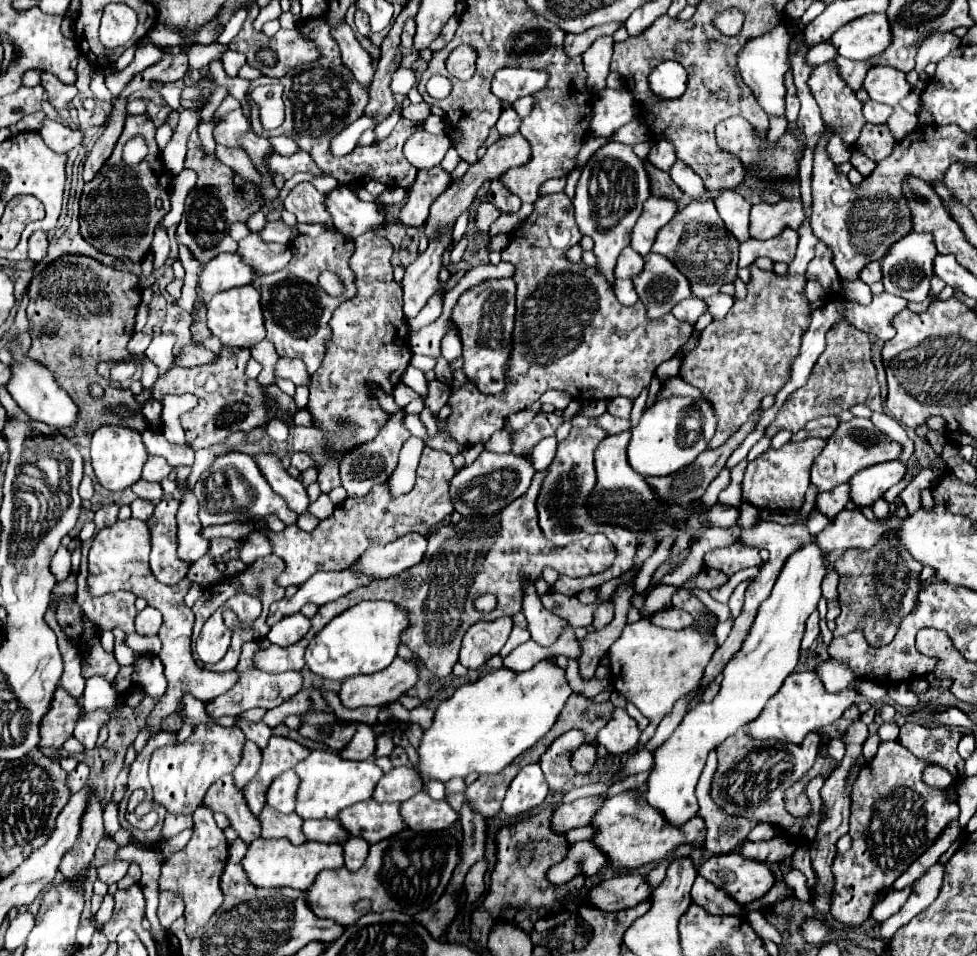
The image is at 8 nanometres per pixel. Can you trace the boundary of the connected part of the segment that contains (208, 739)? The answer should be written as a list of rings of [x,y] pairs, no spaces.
[[[199,724],[195,728],[195,732],[191,734],[189,740],[185,740],[183,744],[175,744],[175,746],[163,746],[159,750],[153,752],[151,756],[151,764],[149,764],[149,782],[153,786],[153,802],[167,808],[169,812],[177,812],[177,814],[193,814],[195,808],[201,804],[207,792],[207,788],[225,774],[233,774],[233,770],[239,766],[241,754],[243,754],[243,732],[239,726],[231,726],[231,728],[223,728],[217,724]]]

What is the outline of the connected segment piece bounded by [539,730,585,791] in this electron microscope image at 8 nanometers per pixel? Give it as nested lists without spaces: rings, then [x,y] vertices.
[[[571,730],[559,736],[541,756],[539,766],[551,791],[563,789],[567,781],[577,776],[575,768],[571,768],[571,752],[581,744],[585,744],[583,732]]]

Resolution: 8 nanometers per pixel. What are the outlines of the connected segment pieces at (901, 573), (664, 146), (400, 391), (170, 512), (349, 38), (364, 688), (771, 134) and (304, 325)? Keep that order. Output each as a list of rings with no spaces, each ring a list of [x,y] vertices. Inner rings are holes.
[[[885,536],[867,552],[847,550],[835,562],[839,572],[839,606],[841,614],[837,618],[835,636],[845,636],[853,628],[861,628],[865,640],[873,646],[885,646],[895,636],[903,616],[911,614],[917,604],[917,594],[921,588],[919,572],[921,564],[895,540],[895,536]]]
[[[659,142],[657,144],[657,152],[649,154],[649,162],[655,164],[657,168],[669,172],[671,166],[677,162],[677,156],[675,156],[675,152],[673,152],[673,148],[671,148],[669,142]]]
[[[399,382],[399,384],[395,386],[393,398],[395,398],[395,402],[397,402],[397,406],[399,406],[399,408],[405,408],[405,406],[407,406],[411,400],[419,398],[419,394],[417,394],[415,390],[411,390],[409,386],[405,386],[403,382]]]
[[[165,496],[155,506],[153,516],[147,520],[151,532],[151,570],[163,584],[179,584],[189,570],[189,564],[177,558],[177,508],[179,502],[171,496]]]
[[[339,24],[337,28],[331,28],[331,34],[337,40],[341,48],[341,60],[351,70],[353,78],[363,86],[371,86],[371,80],[375,74],[373,60],[369,52],[357,42],[353,30],[347,24]]]
[[[395,658],[387,670],[377,672],[375,676],[353,676],[351,680],[343,680],[339,698],[345,708],[361,708],[361,706],[379,706],[391,704],[401,694],[405,694],[417,682],[415,664]]]
[[[785,117],[781,118],[770,118],[769,119],[769,130],[767,133],[767,143],[769,146],[776,143],[782,134],[786,131],[788,127],[788,121]]]
[[[323,232],[317,238],[299,234],[291,242],[291,250],[293,250],[293,258],[283,270],[267,274],[267,276],[257,276],[253,280],[253,286],[261,292],[267,340],[275,344],[275,350],[279,356],[303,360],[309,376],[313,376],[325,356],[325,342],[331,336],[329,320],[335,308],[341,302],[351,300],[357,294],[355,278],[349,266],[349,258],[353,252],[353,240],[341,234],[331,234],[331,232]],[[319,268],[335,272],[345,280],[347,290],[343,292],[343,296],[331,298],[317,286]]]

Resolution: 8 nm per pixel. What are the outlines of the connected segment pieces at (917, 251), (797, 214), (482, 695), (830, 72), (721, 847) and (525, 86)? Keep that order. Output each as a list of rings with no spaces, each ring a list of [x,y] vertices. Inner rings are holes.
[[[911,232],[897,244],[893,244],[883,258],[883,286],[889,294],[907,298],[909,302],[923,302],[929,294],[929,280],[933,276],[933,258],[937,254],[937,248],[933,244],[933,238],[929,234],[917,234]]]
[[[801,198],[781,200],[775,206],[769,206],[763,202],[755,204],[751,208],[751,236],[759,240],[769,240],[781,234],[785,228],[797,230],[805,218],[807,214]]]
[[[541,660],[531,670],[525,670],[525,672],[513,672],[509,668],[499,668],[499,670],[485,674],[483,678],[475,682],[463,684],[455,690],[455,694],[449,700],[439,704],[433,726],[423,734],[421,744],[417,748],[419,764],[415,766],[415,770],[423,778],[437,778],[441,782],[455,778],[455,776],[465,778],[471,772],[499,774],[521,752],[531,748],[537,740],[541,740],[551,730],[551,726],[559,718],[559,712],[563,710],[563,704],[569,700],[571,694],[573,690],[569,682],[565,680],[565,668],[549,660]]]
[[[827,62],[827,64],[815,66],[815,70],[811,72],[811,78],[809,78],[807,84],[809,84],[819,108],[821,108],[821,118],[827,124],[827,128],[831,128],[833,134],[837,134],[845,144],[853,146],[855,140],[859,138],[859,132],[861,132],[863,124],[865,124],[863,114],[861,114],[863,104],[857,100],[857,96],[851,92],[851,88],[841,80],[841,76],[837,74],[835,64]]]
[[[711,751],[695,789],[695,796],[701,806],[699,816],[703,816],[707,824],[707,852],[709,854],[733,852],[739,844],[747,840],[749,832],[755,828],[755,822],[751,824],[745,818],[725,814],[711,802],[709,788],[712,786],[713,772],[716,768],[717,753]]]
[[[503,68],[495,74],[491,82],[491,92],[505,104],[513,104],[523,96],[531,96],[541,90],[547,82],[547,74],[539,70],[521,70],[521,68]]]

